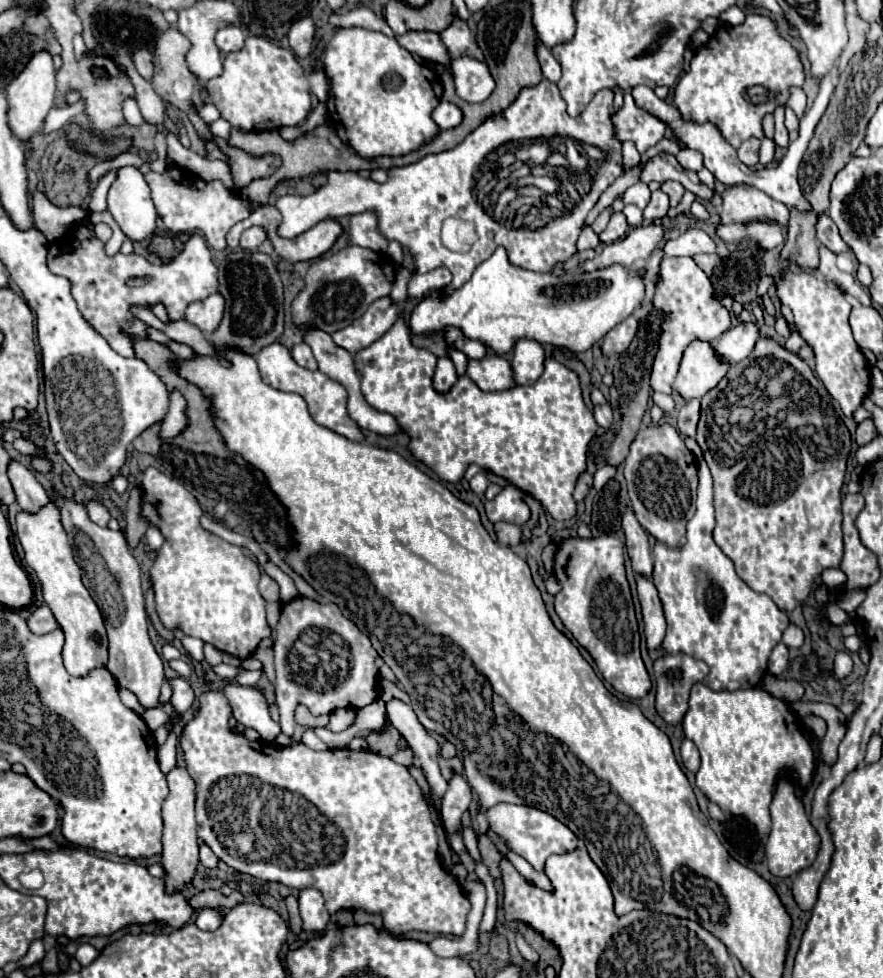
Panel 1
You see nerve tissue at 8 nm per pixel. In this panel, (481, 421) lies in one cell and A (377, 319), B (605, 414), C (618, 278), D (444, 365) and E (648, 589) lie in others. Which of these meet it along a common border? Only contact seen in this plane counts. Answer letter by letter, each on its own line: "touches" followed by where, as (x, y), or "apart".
A: touches (379, 337)
B: touches (595, 419)
C: touches (407, 325)
D: touches (433, 380)
E: apart

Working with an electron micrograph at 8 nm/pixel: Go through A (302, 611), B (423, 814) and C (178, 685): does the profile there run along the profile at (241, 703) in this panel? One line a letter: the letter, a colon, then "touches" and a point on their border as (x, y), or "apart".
A: touches (279, 726)
B: touches (226, 699)
C: apart

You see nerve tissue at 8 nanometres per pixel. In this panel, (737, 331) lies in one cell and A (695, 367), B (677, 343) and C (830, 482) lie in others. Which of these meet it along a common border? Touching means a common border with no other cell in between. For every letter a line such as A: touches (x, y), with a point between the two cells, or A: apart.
A: touches (720, 354)
B: touches (721, 333)
C: touches (748, 354)

